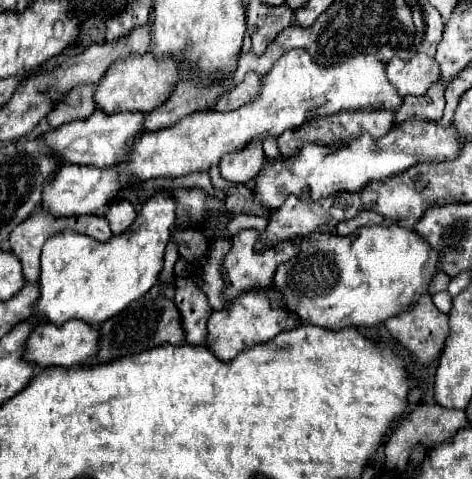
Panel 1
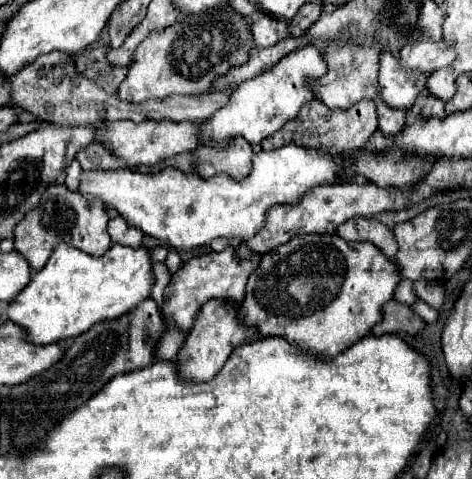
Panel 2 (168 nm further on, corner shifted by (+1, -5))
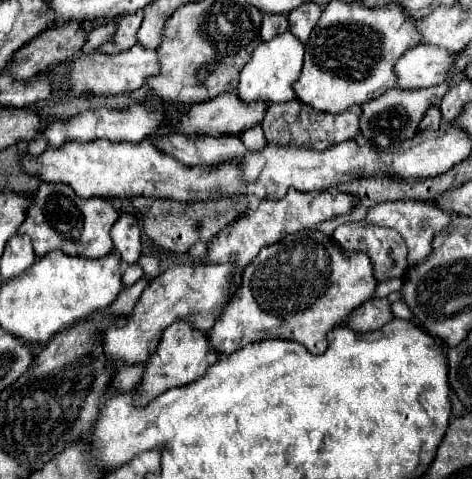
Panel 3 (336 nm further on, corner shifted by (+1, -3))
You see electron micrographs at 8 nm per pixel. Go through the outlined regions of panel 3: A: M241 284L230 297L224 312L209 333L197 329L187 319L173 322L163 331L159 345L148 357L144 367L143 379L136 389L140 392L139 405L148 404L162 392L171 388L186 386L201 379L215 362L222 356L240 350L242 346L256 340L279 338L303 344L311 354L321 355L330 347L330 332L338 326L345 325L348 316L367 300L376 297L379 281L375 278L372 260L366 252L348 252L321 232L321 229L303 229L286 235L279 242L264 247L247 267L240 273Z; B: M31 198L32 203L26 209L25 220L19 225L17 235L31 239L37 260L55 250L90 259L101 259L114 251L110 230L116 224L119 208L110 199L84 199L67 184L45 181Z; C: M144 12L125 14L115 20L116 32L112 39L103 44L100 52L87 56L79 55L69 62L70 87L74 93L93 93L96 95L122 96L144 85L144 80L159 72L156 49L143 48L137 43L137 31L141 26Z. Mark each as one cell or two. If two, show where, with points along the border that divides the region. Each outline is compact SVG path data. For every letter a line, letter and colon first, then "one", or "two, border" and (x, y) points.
A: two, border (207, 334), (210, 343), (223, 355)
B: one
C: two, border (138, 43), (118, 53), (99, 52)

